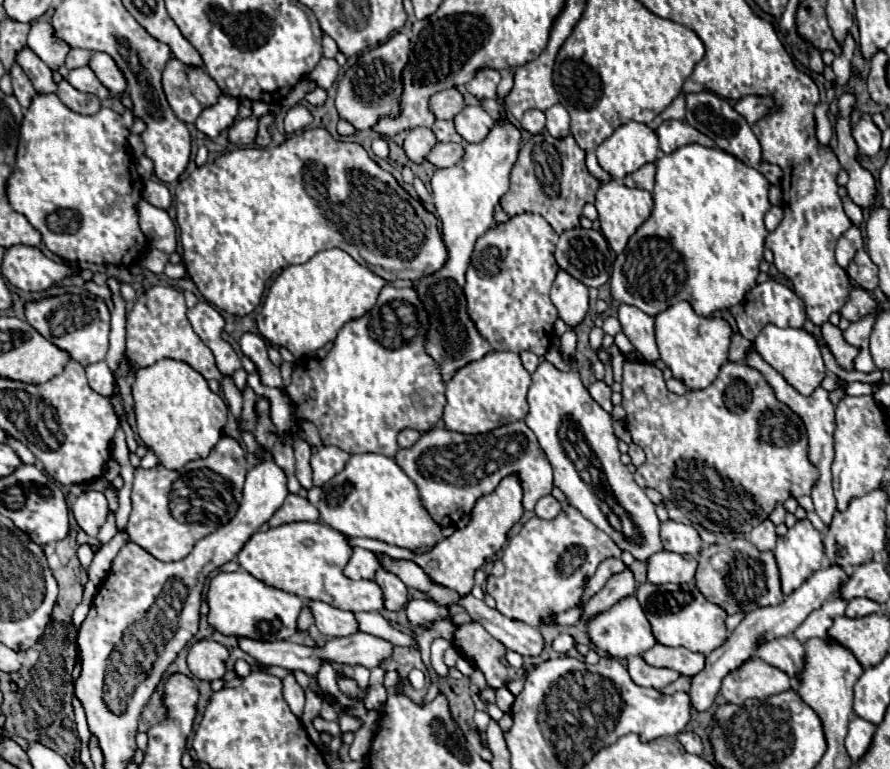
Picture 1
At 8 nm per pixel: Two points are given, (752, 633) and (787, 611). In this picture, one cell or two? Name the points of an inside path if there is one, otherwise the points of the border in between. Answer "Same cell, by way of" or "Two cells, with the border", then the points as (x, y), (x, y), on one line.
Same cell, by way of (768, 619)

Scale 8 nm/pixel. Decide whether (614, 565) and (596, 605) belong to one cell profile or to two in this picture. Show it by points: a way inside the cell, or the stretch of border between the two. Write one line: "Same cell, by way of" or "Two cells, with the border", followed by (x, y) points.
Two cells, with the border (586, 602), (593, 595), (601, 591), (605, 583), (608, 583), (608, 580), (613, 575), (624, 571), (626, 566)

